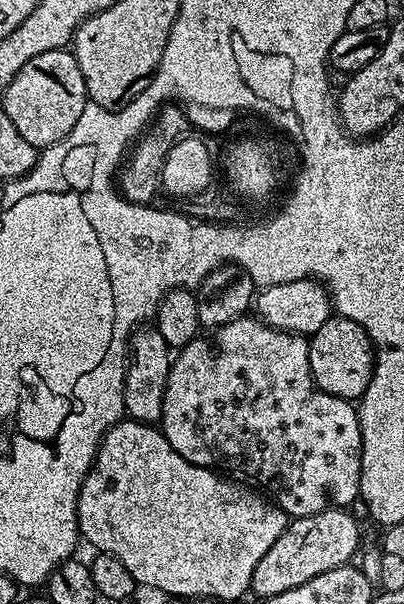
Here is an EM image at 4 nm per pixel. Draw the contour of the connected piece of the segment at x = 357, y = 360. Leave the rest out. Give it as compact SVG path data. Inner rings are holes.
M330 315L322 325L312 330L309 342L309 358L311 359L311 375L315 379L318 389L336 397L359 399L367 391L373 378L373 344L365 328L359 323L340 315Z

